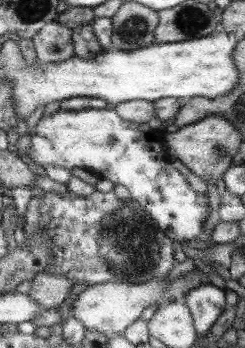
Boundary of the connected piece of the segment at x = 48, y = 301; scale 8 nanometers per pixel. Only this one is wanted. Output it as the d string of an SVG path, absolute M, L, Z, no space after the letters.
M45 272L31 280L27 297L33 298L41 310L57 310L67 298L73 285L61 275L49 275Z

